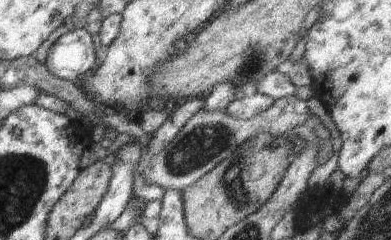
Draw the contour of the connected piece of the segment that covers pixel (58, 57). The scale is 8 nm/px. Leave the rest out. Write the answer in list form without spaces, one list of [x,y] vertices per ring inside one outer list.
[[[85,28],[62,35],[51,46],[45,67],[55,77],[75,83],[79,75],[95,67],[96,51],[91,38]]]

